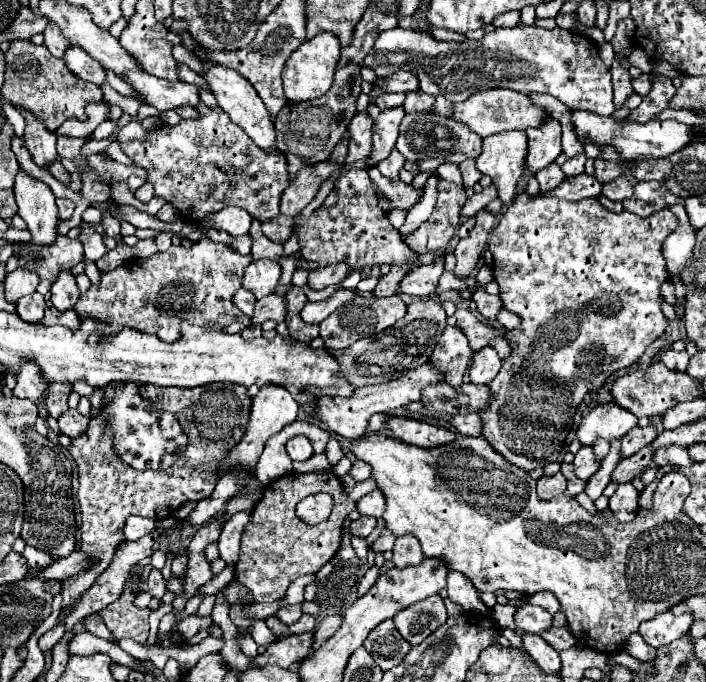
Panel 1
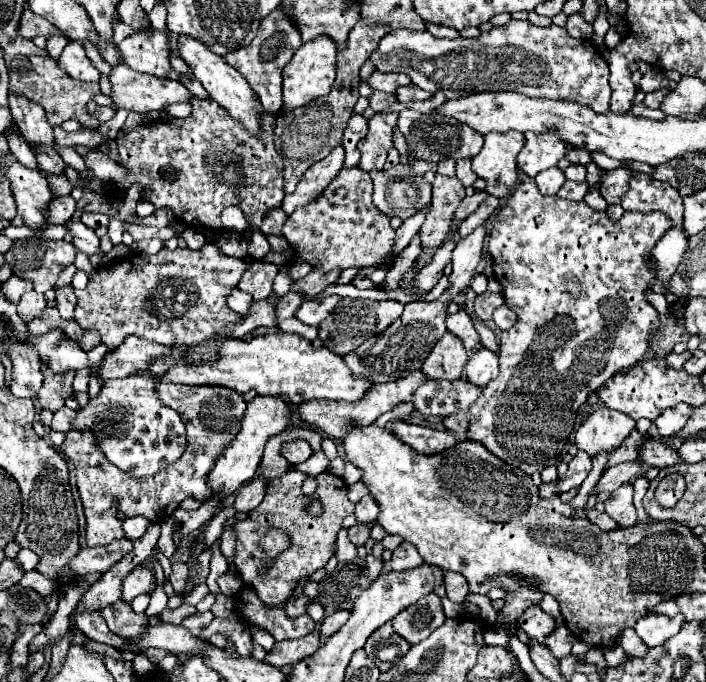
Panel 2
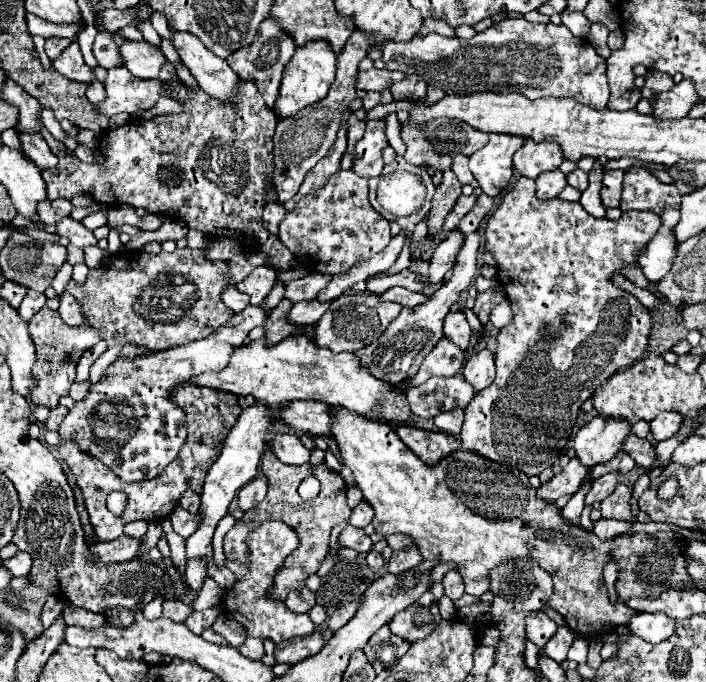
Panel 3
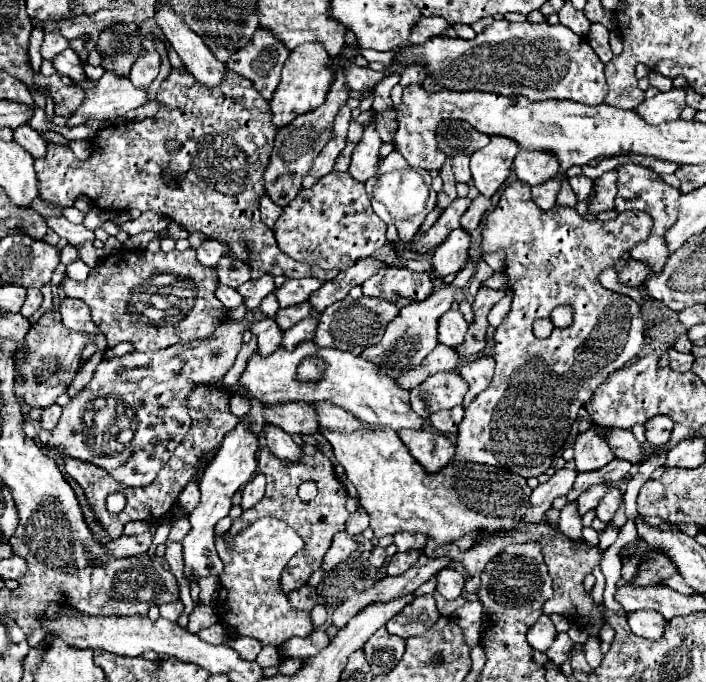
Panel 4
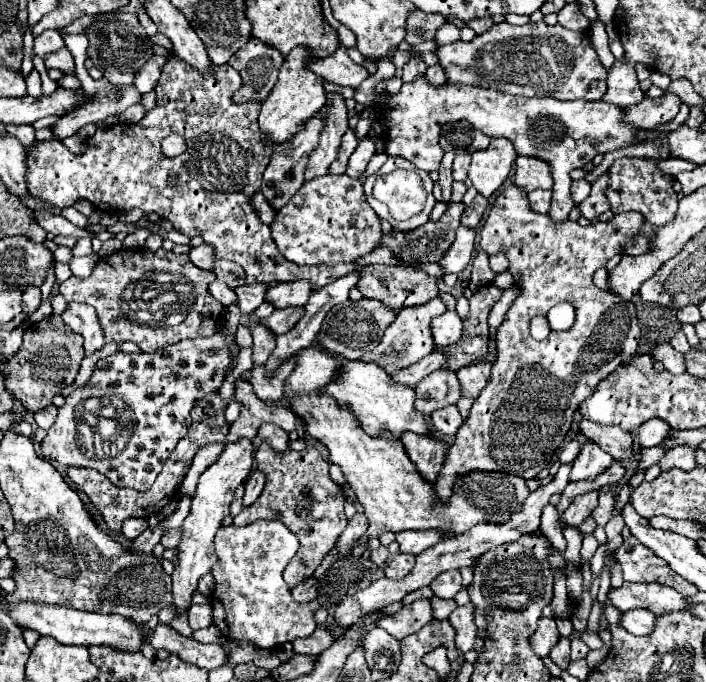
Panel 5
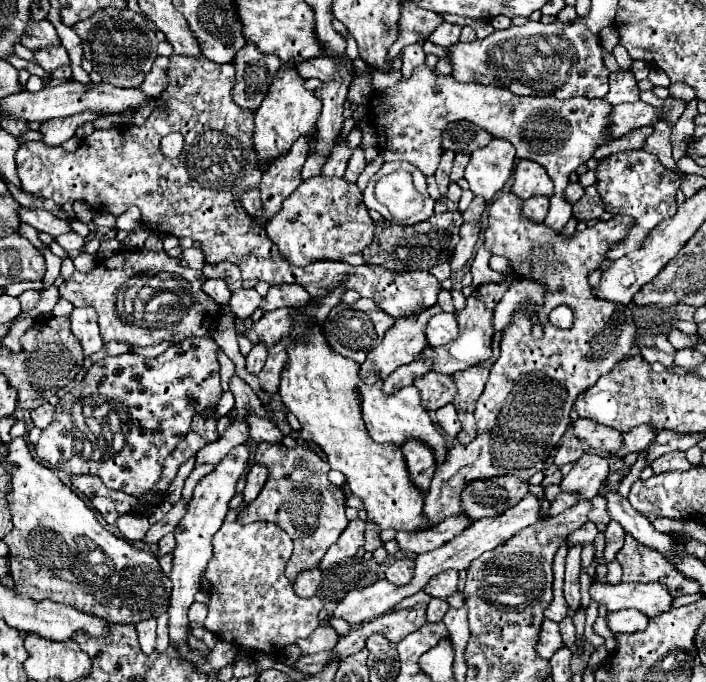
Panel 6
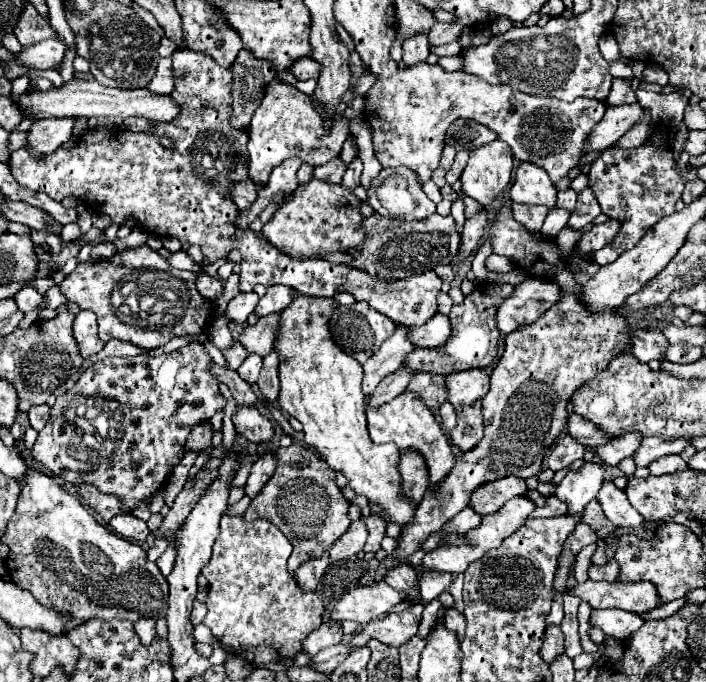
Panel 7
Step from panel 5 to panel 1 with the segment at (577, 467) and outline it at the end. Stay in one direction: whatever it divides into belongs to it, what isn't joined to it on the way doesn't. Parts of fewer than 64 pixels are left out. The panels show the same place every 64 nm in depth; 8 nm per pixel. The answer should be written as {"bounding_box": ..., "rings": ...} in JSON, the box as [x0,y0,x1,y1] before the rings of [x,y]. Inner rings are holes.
{"bounding_box":[576,402,638,446],"rings":[[[608,402],[608,404],[596,406],[582,420],[582,424],[576,430],[576,438],[580,440],[580,444],[590,444],[590,446],[594,444],[596,438],[606,438],[610,442],[630,432],[636,424],[638,424],[638,418],[632,412],[620,408],[614,402]]]}

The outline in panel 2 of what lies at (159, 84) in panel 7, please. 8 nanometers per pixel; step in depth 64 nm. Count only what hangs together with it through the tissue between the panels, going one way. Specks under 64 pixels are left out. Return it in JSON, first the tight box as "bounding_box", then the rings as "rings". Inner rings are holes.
{"bounding_box":[118,24,172,78],"rings":[[[152,24],[124,38],[118,44],[118,50],[124,54],[124,60],[132,70],[158,78],[168,78],[168,74],[172,72],[170,38],[166,32],[152,28]]]}

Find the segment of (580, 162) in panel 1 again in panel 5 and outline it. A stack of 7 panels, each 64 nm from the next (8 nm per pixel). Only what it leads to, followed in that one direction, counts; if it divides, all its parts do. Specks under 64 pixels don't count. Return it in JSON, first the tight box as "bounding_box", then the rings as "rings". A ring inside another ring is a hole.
{"bounding_box":[572,178,592,204],"rings":[[[582,178],[582,180],[574,180],[574,182],[572,182],[572,198],[574,198],[576,204],[580,204],[582,200],[588,198],[590,186],[592,186],[592,184],[590,184],[586,178]]]}

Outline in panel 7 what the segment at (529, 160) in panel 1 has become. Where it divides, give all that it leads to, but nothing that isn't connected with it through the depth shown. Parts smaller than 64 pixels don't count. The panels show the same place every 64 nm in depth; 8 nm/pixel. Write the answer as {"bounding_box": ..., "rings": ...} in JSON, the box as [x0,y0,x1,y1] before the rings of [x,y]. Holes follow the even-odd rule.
{"bounding_box":[510,162,556,208],"rings":[[[522,162],[516,168],[516,178],[510,188],[510,198],[518,204],[544,204],[552,208],[556,204],[556,188],[544,168]]]}

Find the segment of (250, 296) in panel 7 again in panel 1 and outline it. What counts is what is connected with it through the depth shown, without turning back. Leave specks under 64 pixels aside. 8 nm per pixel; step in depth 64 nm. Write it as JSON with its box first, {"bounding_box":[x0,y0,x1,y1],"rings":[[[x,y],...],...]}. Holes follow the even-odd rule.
{"bounding_box":[242,260,280,298],"rings":[[[252,260],[244,272],[242,286],[256,298],[272,294],[280,282],[280,264],[272,260]]]}

